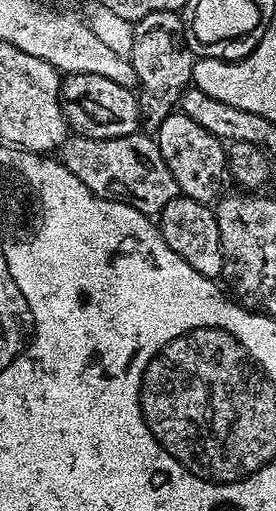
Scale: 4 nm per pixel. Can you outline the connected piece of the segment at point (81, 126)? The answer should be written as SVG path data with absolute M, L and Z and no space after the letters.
M67 75L60 83L60 107L72 134L87 138L117 138L130 136L141 129L139 97L129 87L106 80L106 76Z

